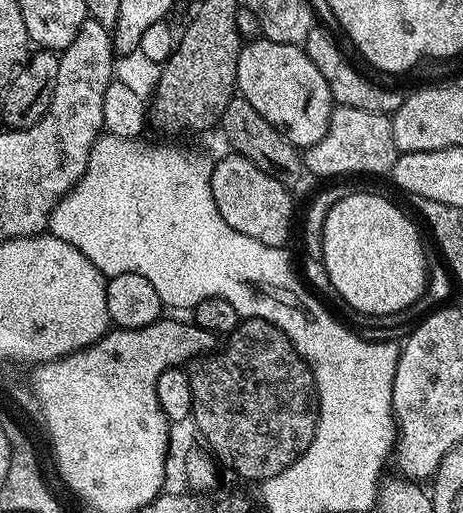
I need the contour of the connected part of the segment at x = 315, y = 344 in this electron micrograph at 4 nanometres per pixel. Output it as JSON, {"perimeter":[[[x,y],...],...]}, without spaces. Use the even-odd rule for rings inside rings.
{"perimeter":[[[104,133],[95,143],[89,154],[89,164],[81,176],[81,180],[74,188],[68,192],[57,204],[57,208],[51,214],[49,232],[55,238],[65,240],[65,244],[73,244],[81,256],[85,256],[90,262],[101,271],[107,278],[116,278],[122,274],[136,274],[145,276],[153,288],[157,288],[157,296],[161,296],[164,307],[175,310],[190,311],[201,300],[206,298],[220,298],[229,300],[233,308],[237,308],[240,319],[256,318],[257,320],[268,321],[282,330],[283,337],[291,342],[292,347],[307,361],[312,375],[315,377],[316,388],[319,393],[319,422],[316,424],[316,432],[313,436],[309,448],[293,464],[289,464],[291,472],[277,472],[277,476],[272,479],[275,482],[381,482],[381,470],[383,461],[390,459],[393,454],[393,447],[397,437],[395,429],[395,414],[391,410],[393,404],[393,376],[397,372],[397,360],[399,359],[400,343],[395,342],[366,342],[362,338],[362,333],[354,334],[347,326],[342,326],[313,295],[307,294],[305,287],[299,283],[299,278],[295,275],[295,270],[291,267],[291,258],[288,252],[281,246],[266,246],[261,244],[261,240],[253,240],[253,236],[245,236],[237,232],[237,228],[229,228],[225,220],[221,220],[221,212],[217,212],[217,204],[213,200],[213,188],[211,187],[211,173],[215,167],[213,158],[207,154],[186,154],[183,150],[178,150],[175,146],[146,146],[143,140],[133,138],[118,138],[112,134]],[[353,440],[357,440],[359,446],[363,446],[369,454],[369,464],[371,466],[353,466]]]}

